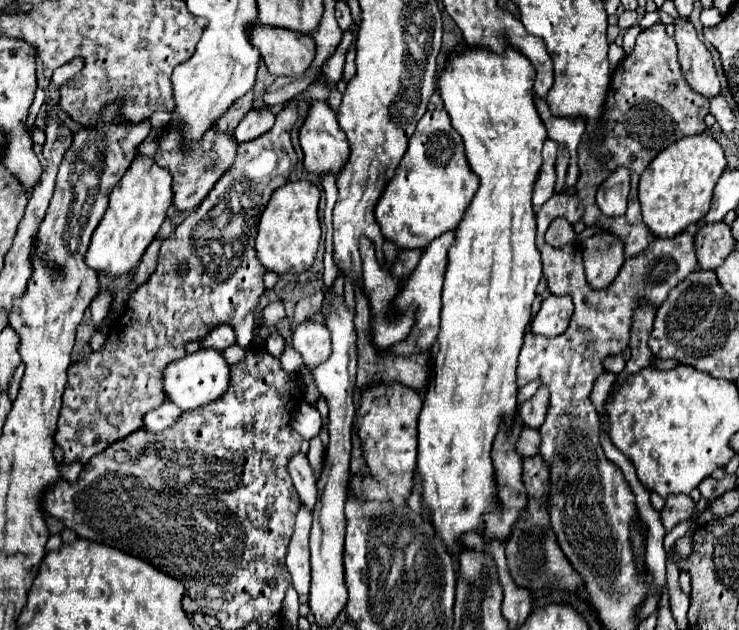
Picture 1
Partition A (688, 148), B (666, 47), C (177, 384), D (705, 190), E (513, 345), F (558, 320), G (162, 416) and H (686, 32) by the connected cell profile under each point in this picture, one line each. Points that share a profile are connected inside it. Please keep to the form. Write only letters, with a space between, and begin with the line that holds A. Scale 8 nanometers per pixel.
A D
B
C
E
F
G
H

